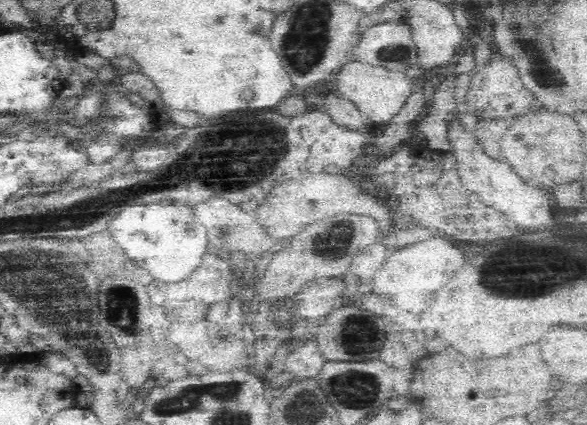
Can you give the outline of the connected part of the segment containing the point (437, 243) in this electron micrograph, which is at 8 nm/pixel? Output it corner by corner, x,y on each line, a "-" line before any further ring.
432,237
428,241
420,241
416,245
408,245
400,251
391,251
390,257
382,265
382,269
374,275
374,291
376,293
398,293
398,291
422,291
434,293
440,287
448,285
454,271
458,271
466,263
466,253
442,237

